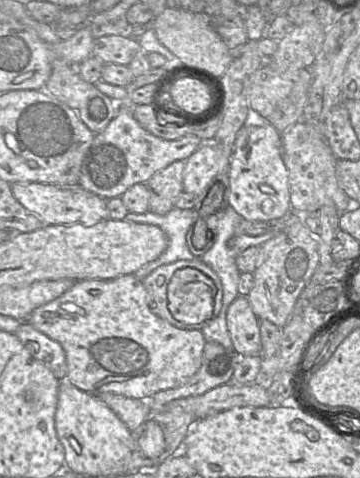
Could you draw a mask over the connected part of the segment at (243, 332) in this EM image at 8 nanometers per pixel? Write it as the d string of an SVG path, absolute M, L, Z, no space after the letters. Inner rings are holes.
M238 295L229 305L226 322L233 349L240 356L261 355L261 338L259 332L259 319L252 311L247 296Z

